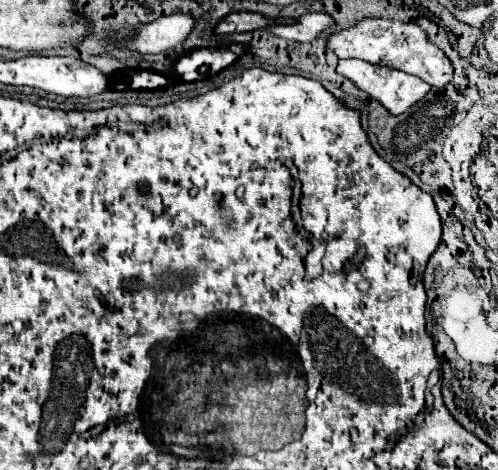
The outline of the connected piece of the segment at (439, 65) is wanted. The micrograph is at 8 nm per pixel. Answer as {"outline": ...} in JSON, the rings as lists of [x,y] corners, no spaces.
{"outline":[[[382,17],[362,19],[350,29],[330,33],[326,39],[326,45],[338,59],[352,57],[352,59],[374,63],[374,65],[386,65],[390,69],[412,73],[438,89],[442,89],[446,83],[452,81],[454,69],[450,65],[450,59],[434,43],[428,41],[426,33],[416,23],[402,23],[402,21],[382,19]]]}

